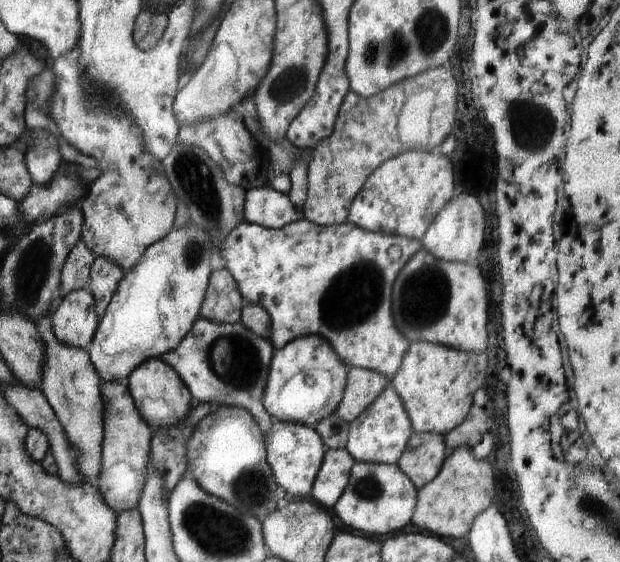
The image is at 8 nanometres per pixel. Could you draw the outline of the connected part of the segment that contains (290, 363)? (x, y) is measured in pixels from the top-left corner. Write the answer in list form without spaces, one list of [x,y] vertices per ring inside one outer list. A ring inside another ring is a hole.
[[[308,335],[295,338],[273,352],[263,406],[272,419],[302,423],[315,429],[325,413],[334,414],[341,403],[348,371],[348,367],[324,337]]]

